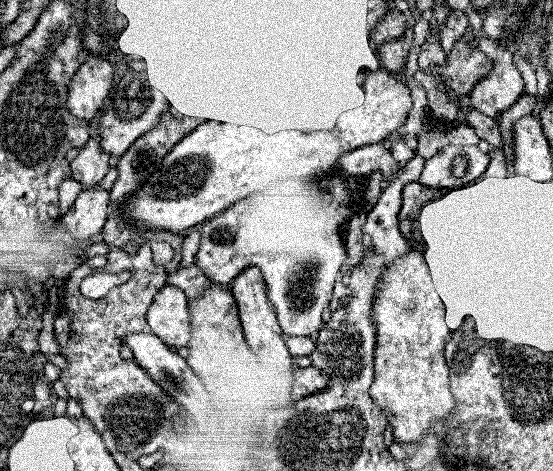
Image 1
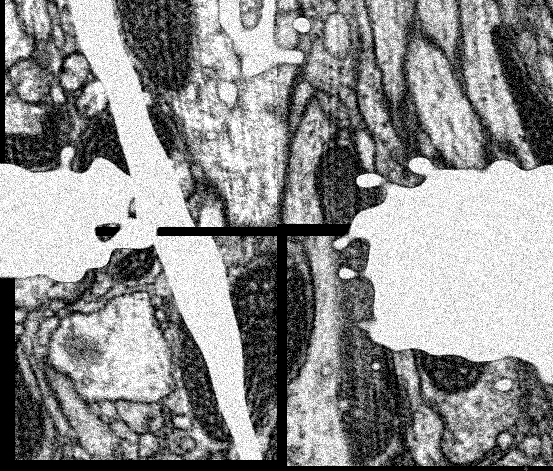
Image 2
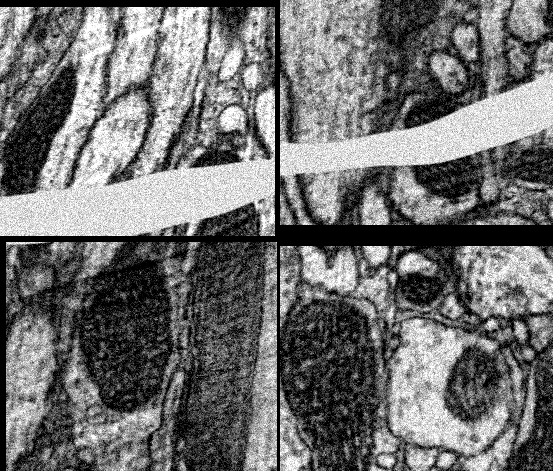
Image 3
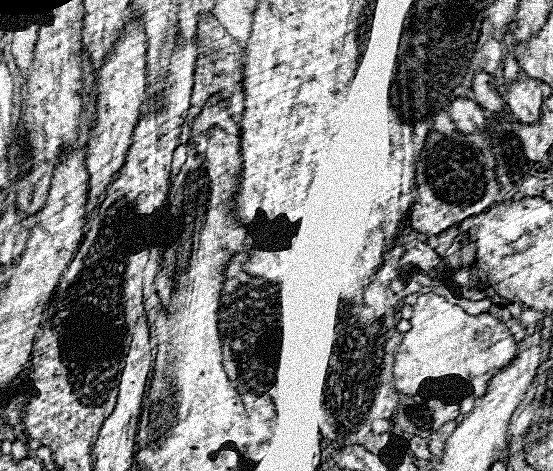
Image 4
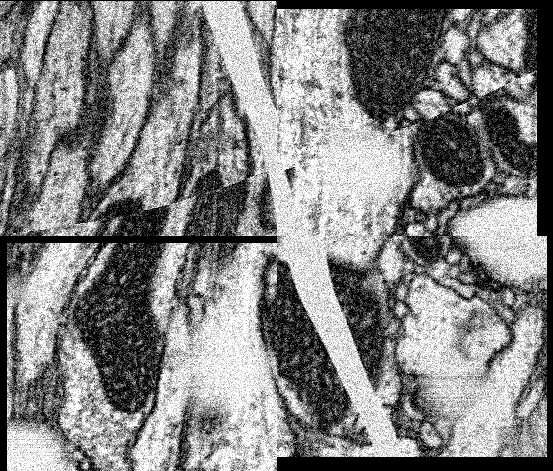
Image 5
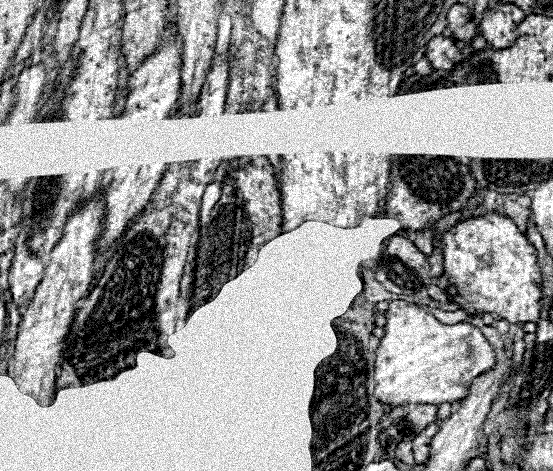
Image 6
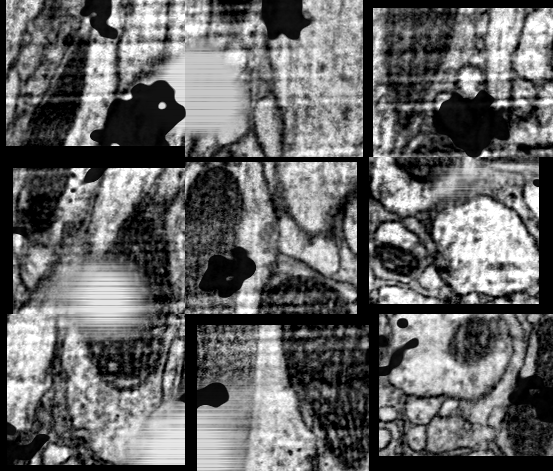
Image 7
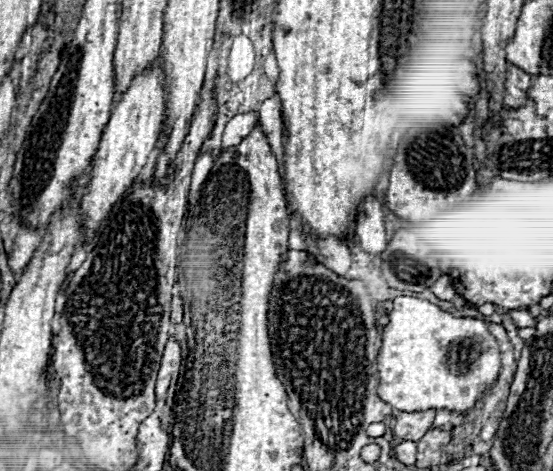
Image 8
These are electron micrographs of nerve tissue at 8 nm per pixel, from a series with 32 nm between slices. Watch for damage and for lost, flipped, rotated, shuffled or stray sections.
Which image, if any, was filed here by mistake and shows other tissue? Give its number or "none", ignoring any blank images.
1

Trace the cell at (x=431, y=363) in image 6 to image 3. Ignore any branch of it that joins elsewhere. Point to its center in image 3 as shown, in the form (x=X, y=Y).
(x=421, y=372)

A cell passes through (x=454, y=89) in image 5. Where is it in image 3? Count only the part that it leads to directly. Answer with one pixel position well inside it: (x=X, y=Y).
(x=465, y=39)

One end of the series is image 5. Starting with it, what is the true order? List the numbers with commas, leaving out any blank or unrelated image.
5, 4, 6, 2, 8, 7, 3

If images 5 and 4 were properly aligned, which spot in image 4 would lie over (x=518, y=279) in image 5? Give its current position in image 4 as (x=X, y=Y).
(x=527, y=296)

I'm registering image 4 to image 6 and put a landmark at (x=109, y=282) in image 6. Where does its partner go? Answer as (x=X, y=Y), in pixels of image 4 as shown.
(x=90, y=249)

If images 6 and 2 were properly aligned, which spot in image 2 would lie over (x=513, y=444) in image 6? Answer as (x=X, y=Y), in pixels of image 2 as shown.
(x=35, y=448)

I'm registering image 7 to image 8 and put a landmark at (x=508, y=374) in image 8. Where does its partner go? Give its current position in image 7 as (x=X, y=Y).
(x=518, y=359)

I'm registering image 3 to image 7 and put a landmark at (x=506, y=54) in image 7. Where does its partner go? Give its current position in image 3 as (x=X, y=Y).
(x=499, y=12)

